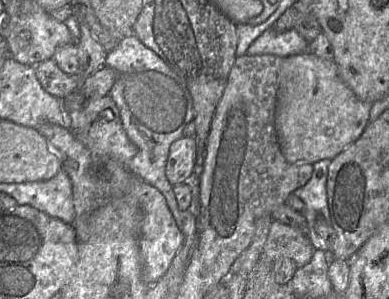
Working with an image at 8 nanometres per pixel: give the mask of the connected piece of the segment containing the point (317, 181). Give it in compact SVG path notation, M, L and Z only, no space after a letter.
M323 159L313 164L313 172L310 180L301 188L296 189L293 194L299 197L305 204L303 216L308 227L308 236L317 250L326 251L326 244L318 236L315 228L316 218L322 215L328 225L331 226L331 219L327 201L327 174L329 159Z

